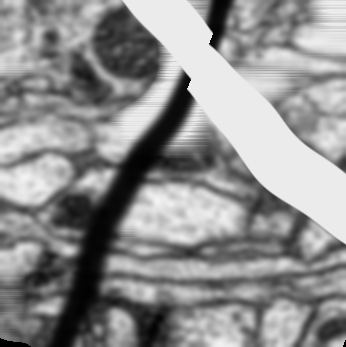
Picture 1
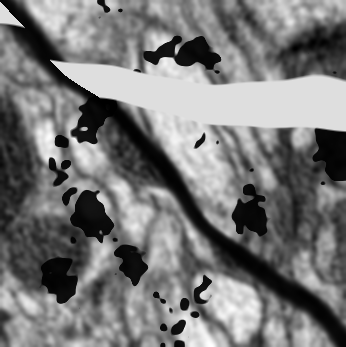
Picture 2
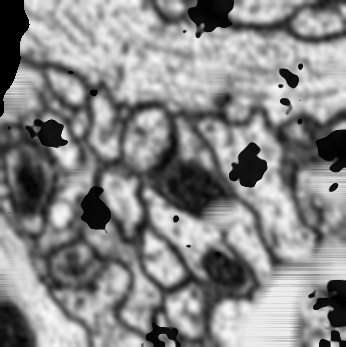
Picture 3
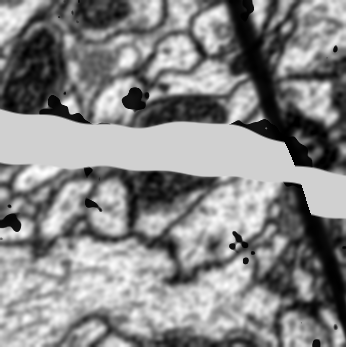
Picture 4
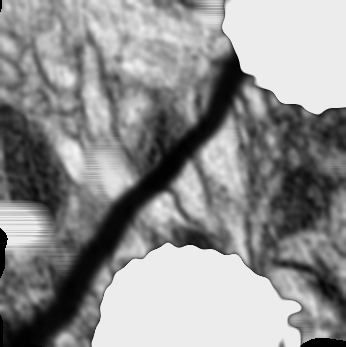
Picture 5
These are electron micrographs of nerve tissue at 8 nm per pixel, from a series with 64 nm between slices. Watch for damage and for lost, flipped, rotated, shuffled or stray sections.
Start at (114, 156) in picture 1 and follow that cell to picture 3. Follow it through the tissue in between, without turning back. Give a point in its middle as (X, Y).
(185, 308)

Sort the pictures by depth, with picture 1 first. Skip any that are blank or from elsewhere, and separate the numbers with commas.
1, 2, 5, 4, 3

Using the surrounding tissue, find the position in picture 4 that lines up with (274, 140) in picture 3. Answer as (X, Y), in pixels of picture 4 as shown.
(253, 230)

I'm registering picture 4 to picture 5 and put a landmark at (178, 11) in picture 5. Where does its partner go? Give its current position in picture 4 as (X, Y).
(106, 322)

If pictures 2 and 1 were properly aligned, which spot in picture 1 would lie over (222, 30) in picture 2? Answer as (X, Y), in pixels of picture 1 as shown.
(222, 278)

